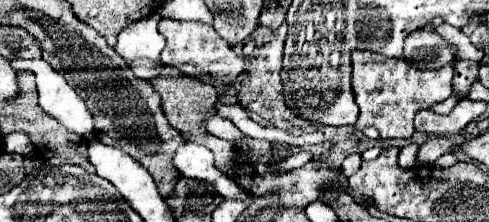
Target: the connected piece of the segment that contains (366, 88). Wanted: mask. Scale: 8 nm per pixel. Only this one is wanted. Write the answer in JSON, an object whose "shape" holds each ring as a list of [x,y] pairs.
{"shape":[[[352,51],[352,89],[360,115],[356,129],[376,127],[382,139],[408,139],[414,133],[414,115],[418,109],[430,109],[452,95],[452,73],[454,67],[442,69],[412,69],[412,65],[400,59],[388,59],[380,53]]]}

